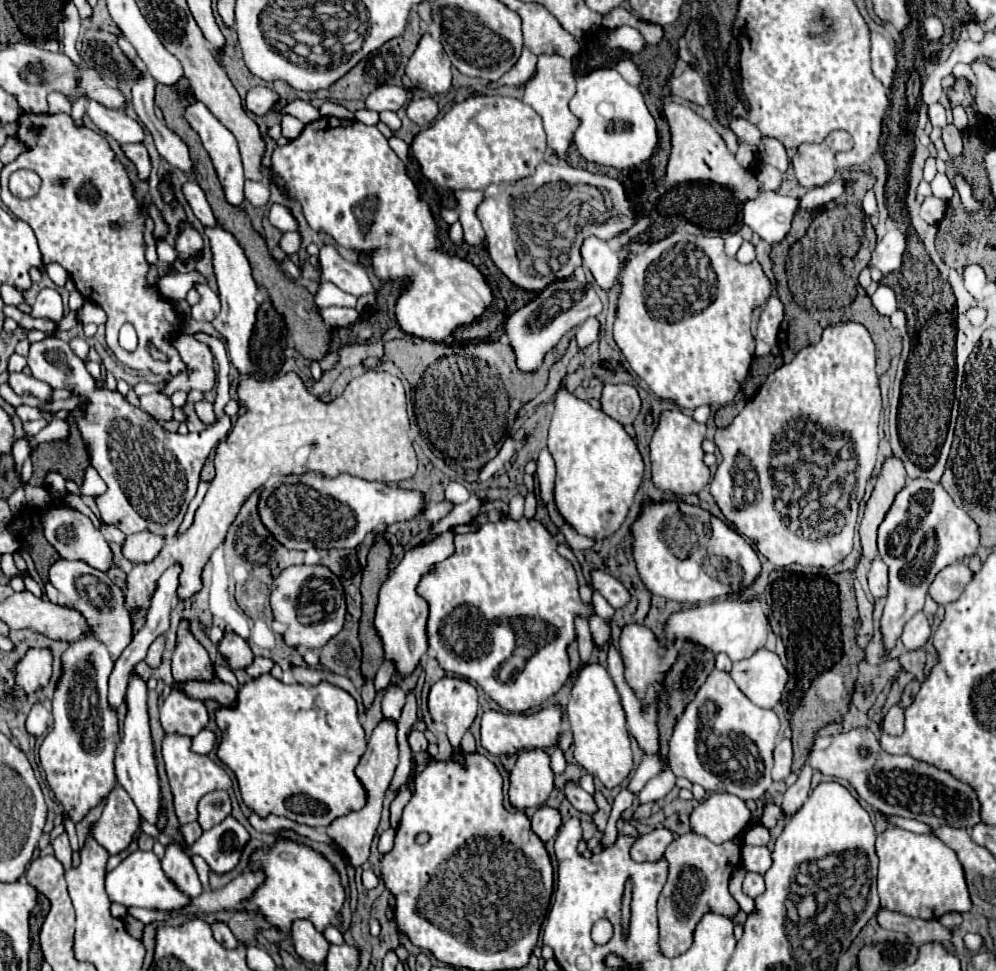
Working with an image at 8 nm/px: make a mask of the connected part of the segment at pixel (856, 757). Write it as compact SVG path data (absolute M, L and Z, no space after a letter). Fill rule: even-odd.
M852 729L848 733L840 733L840 735L832 735L832 737L816 737L814 745L808 753L808 765L824 775L830 777L838 777L848 781L858 795L872 805L874 809L882 811L882 813L890 813L890 815L898 815L898 817L908 817L908 819L918 819L930 827L940 827L940 825L950 825L950 827L964 827L964 829L972 829L976 823L980 823L980 803L976 799L976 793L972 791L972 787L964 785L962 781L954 779L950 773L946 771L938 771L932 765L926 765L922 761L916 761L908 755L888 755L876 741L876 737L872 735L870 729Z

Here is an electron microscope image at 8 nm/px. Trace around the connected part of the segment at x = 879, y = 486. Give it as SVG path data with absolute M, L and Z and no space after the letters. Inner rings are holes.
M894 455L886 457L882 463L882 469L878 473L878 481L874 485L872 497L866 501L864 517L860 523L862 553L868 561L872 561L878 555L878 549L876 549L878 525L882 523L896 493L904 487L904 483L906 483L906 469L904 469L902 461L898 461L898 457L894 457Z

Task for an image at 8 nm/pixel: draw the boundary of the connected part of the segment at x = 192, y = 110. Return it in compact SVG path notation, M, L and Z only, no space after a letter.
M192 101L184 107L184 117L190 123L190 127L200 135L204 149L208 151L214 169L218 173L218 179L222 183L226 201L234 207L242 207L244 203L244 169L242 169L242 159L240 159L240 151L238 151L238 143L236 137L206 109L206 105L202 105L200 101Z

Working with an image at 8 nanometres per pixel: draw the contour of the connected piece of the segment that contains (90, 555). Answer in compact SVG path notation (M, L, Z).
M54 507L48 509L42 517L42 525L44 525L44 535L48 539L48 543L58 551L58 555L62 559L68 561L84 561L90 567L98 569L98 571L110 571L114 567L114 557L112 557L112 549L106 543L106 539L102 537L100 529L96 529L90 521L90 517L82 515L78 509L70 509L70 507Z

